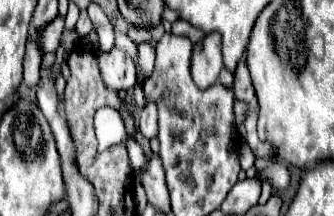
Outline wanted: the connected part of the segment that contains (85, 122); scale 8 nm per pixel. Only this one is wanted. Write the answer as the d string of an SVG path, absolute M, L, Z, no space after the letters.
M78 45L76 51L72 51L68 55L68 65L70 65L70 81L66 85L66 91L64 91L64 111L66 111L66 117L68 117L68 125L70 129L94 129L94 113L98 107L114 107L122 113L122 119L124 119L124 125L128 129L128 133L134 137L134 119L132 115L128 113L128 109L124 107L122 99L108 91L102 77L100 77L100 69L98 69L98 61L96 61L96 53Z

